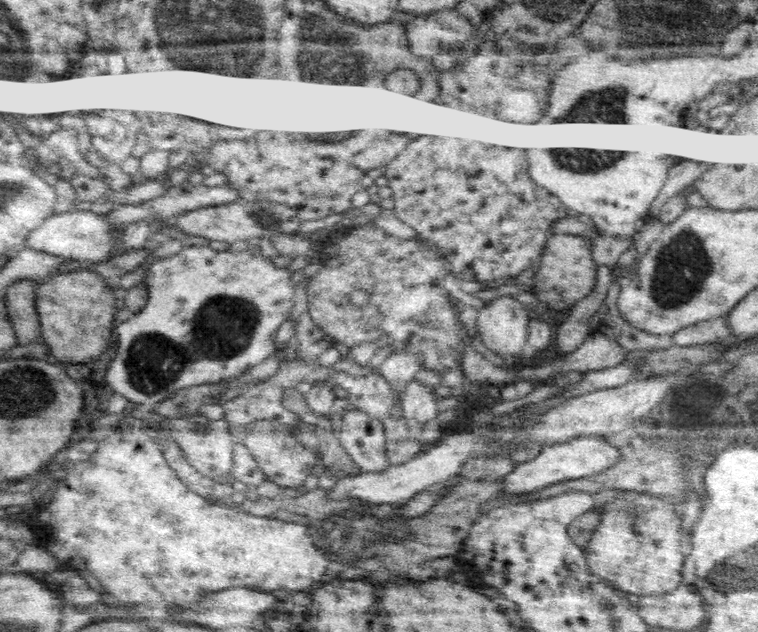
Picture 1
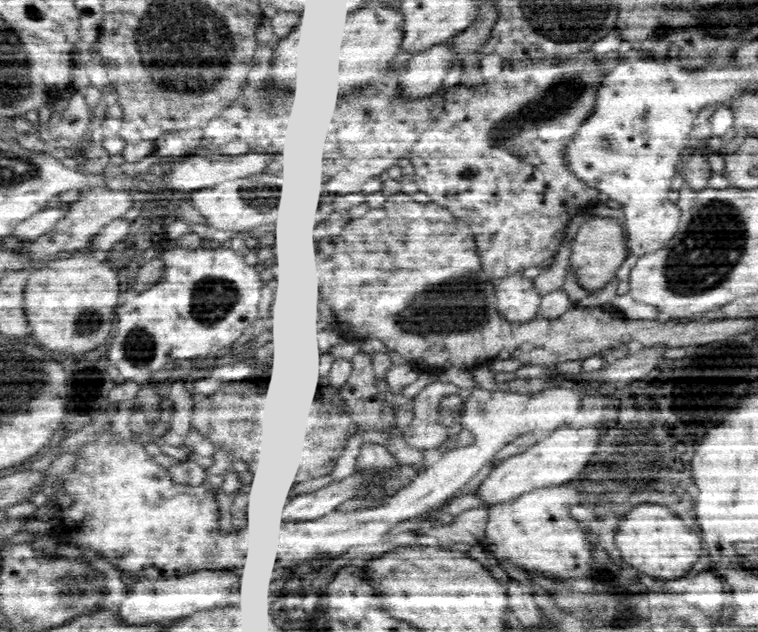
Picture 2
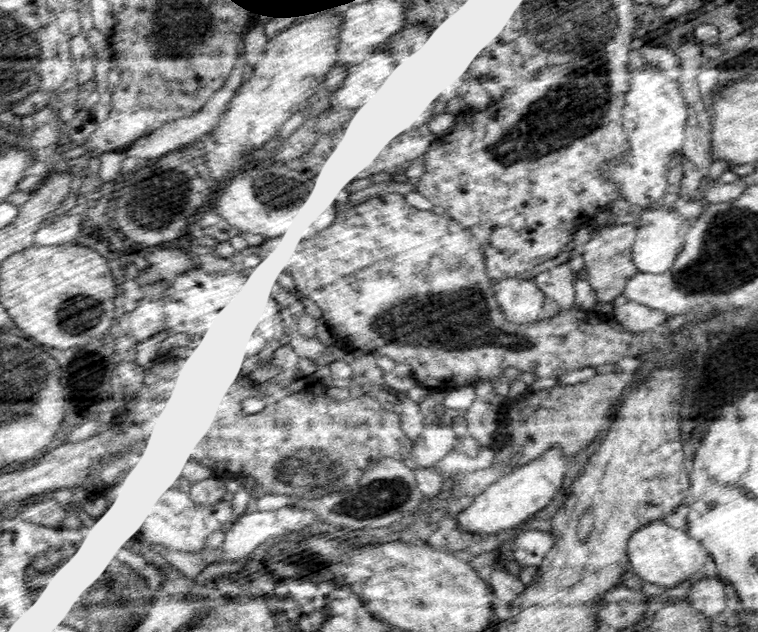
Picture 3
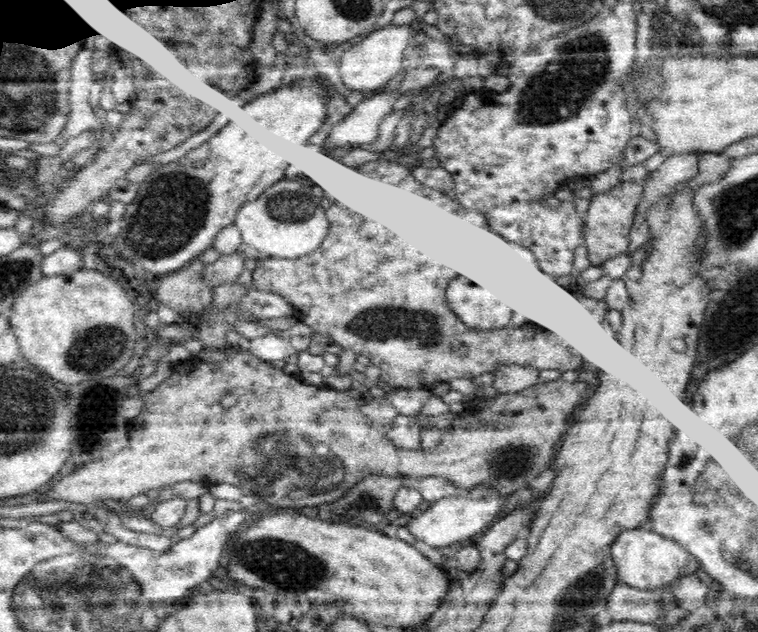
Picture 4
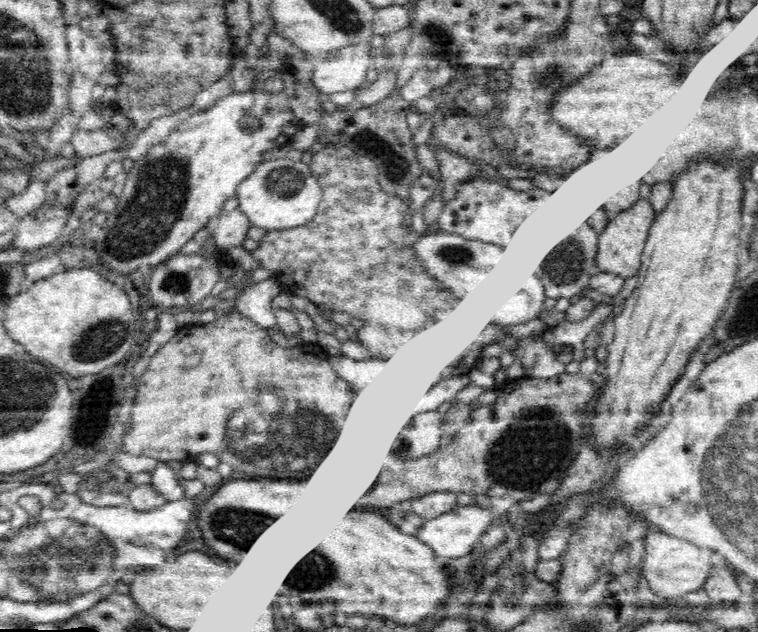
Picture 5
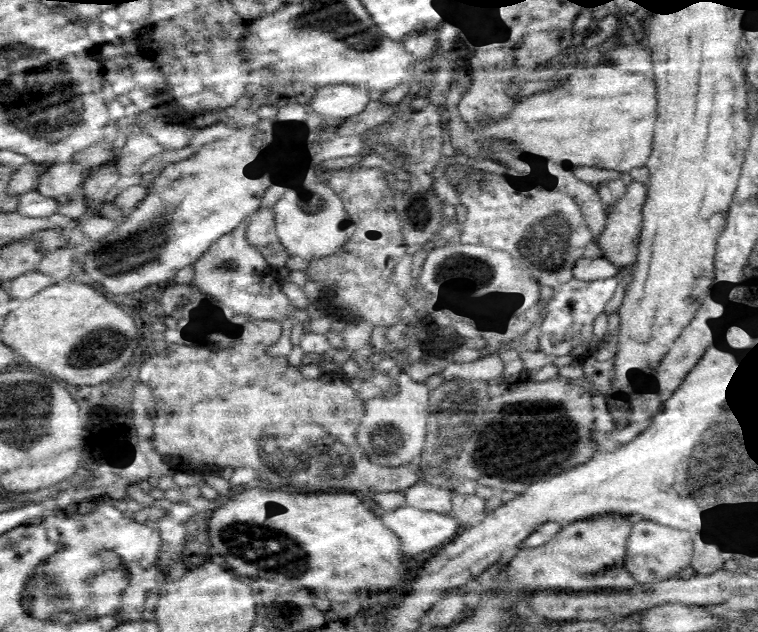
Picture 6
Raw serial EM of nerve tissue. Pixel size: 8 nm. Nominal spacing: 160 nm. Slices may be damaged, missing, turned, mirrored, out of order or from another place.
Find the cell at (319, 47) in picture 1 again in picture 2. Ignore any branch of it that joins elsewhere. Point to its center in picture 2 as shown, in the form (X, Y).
(368, 135)

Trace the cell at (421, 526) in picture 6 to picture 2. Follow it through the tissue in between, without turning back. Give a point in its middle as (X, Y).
(555, 462)

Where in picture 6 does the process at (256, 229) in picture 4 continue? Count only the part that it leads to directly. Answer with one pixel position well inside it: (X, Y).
(311, 222)

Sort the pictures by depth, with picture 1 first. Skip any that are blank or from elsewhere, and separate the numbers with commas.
1, 2, 3, 4, 5, 6

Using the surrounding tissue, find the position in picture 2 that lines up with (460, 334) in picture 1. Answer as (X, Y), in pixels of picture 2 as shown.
(475, 321)

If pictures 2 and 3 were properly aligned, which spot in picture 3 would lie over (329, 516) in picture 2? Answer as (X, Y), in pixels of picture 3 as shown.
(327, 523)

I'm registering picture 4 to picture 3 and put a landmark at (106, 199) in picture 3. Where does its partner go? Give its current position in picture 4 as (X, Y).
(124, 218)

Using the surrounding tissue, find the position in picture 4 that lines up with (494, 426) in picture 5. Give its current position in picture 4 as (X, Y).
(473, 436)

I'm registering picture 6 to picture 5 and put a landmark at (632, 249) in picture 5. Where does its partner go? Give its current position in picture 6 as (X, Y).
(617, 236)

